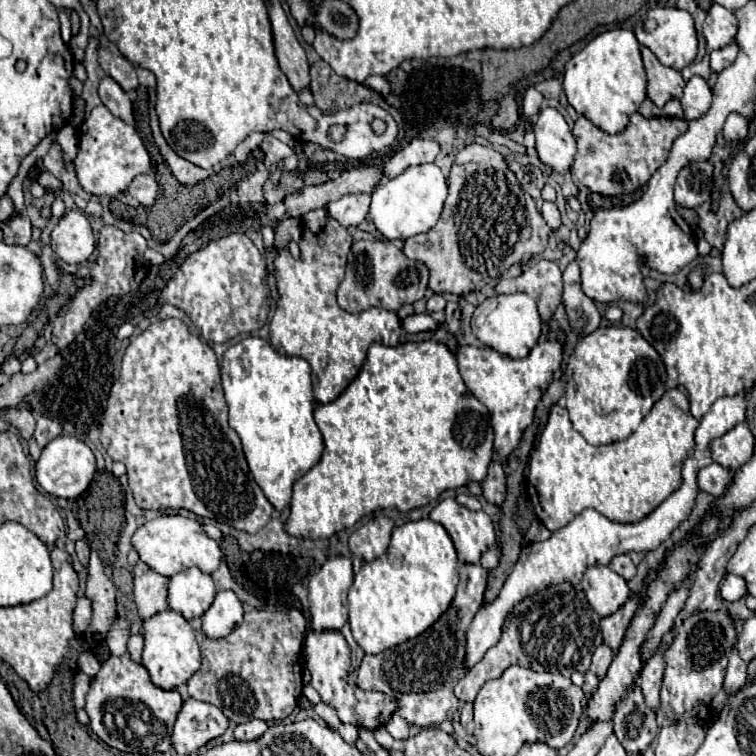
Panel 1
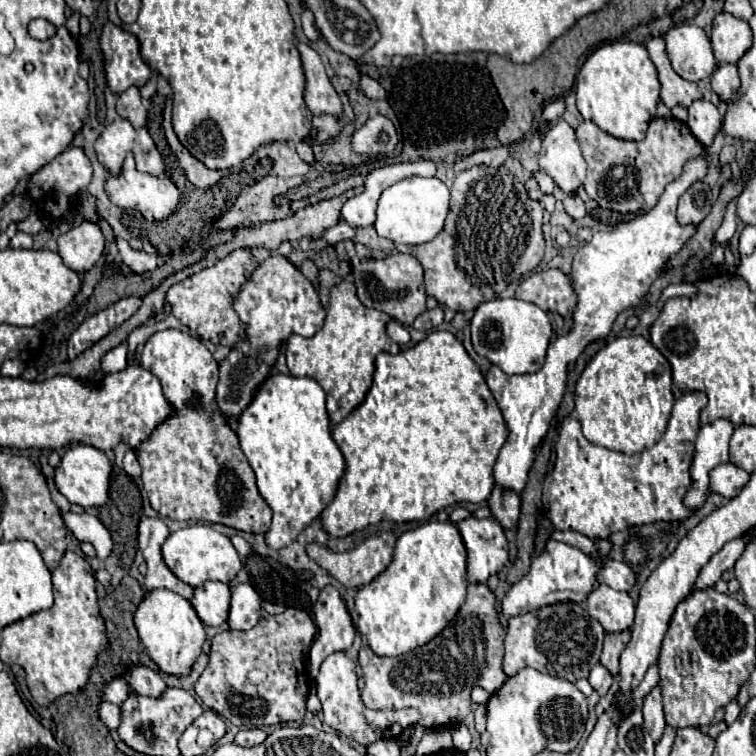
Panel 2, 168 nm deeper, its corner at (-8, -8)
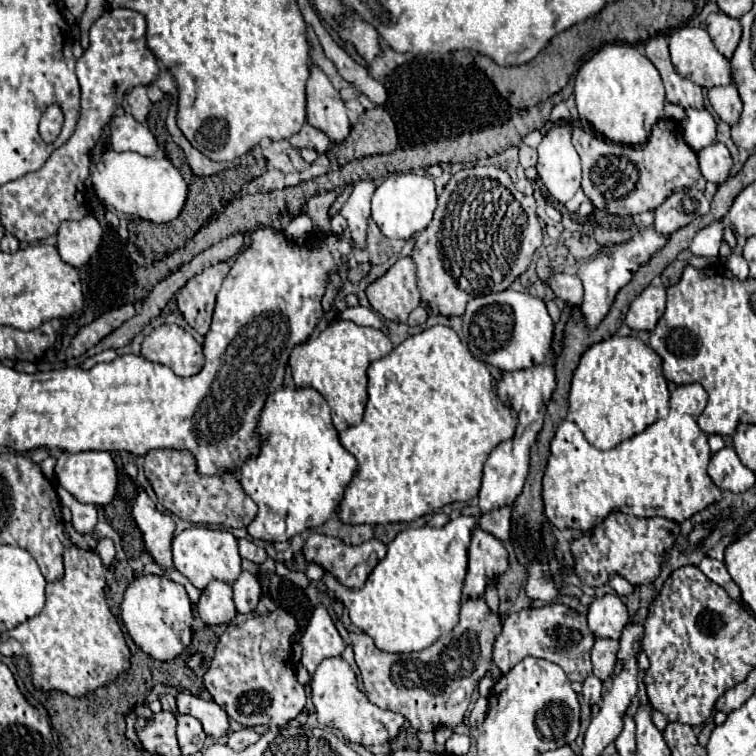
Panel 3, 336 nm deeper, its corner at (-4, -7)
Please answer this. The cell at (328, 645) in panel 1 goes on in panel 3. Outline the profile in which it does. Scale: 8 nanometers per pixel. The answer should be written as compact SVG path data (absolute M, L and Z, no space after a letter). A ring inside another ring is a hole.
M325 658L311 676L311 700L319 724L337 728L349 742L361 746L375 746L393 740L399 734L405 718L391 710L381 710L367 700L367 696L357 688L355 672L343 658Z

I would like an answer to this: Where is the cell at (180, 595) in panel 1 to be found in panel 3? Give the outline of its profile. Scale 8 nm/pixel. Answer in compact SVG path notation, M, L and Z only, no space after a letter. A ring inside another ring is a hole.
M213 580L201 594L197 604L199 618L213 626L213 624L229 624L235 616L235 604L233 604L233 590L229 584Z

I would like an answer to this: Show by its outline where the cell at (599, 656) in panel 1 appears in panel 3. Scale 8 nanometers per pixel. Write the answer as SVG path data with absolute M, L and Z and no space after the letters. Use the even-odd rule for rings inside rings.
M589 676L589 678L583 682L583 698L585 698L585 702L597 704L599 698L601 698L601 688L603 688L601 680L599 680L597 676Z

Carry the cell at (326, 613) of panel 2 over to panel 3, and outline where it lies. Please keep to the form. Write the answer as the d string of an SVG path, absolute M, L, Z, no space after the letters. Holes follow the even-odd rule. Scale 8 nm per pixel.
M317 606L317 610L313 612L313 618L305 634L301 636L301 646L303 646L301 664L309 670L309 674L315 672L321 660L341 656L341 652L345 650L345 644L323 606Z

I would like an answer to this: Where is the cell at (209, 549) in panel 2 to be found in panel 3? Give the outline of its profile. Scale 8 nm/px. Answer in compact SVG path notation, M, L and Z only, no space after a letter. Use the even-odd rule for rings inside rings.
M191 526L173 538L173 564L199 590L205 590L211 580L233 584L241 574L241 556L237 538L227 530L209 530L205 526Z

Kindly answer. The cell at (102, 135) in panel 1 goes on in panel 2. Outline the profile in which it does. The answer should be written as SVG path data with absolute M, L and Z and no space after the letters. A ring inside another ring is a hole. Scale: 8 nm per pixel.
M127 119L113 121L103 129L95 141L95 153L109 175L119 175L127 153L135 155L139 171L159 177L165 175L163 159L147 129L135 129Z

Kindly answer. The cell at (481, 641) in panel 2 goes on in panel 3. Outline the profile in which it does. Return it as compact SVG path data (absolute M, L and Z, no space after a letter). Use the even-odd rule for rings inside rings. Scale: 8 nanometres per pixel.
M463 598L461 620L453 628L453 632L445 638L439 638L433 646L421 652L389 654L379 650L363 632L355 632L349 636L367 698L379 708L389 708L397 714L403 714L403 718L409 720L415 730L433 732L441 726L455 728L459 722L463 722L473 690L487 672L491 672L493 680L501 676L491 660L493 642L499 634L501 622L489 610L485 600Z

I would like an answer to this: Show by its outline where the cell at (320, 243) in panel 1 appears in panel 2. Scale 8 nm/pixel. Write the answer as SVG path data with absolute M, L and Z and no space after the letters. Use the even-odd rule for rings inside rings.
M341 281L331 287L323 327L313 337L289 335L285 341L291 375L309 375L323 387L327 393L327 413L333 423L341 423L365 399L373 381L373 361L377 353L397 351L397 343L387 335L389 321L389 315L359 303L351 281Z

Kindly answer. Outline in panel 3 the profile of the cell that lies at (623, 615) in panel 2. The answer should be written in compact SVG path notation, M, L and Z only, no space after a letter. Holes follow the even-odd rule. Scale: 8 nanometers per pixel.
M603 596L595 598L595 602L589 606L589 630L597 638L613 638L619 640L623 628L629 622L627 606L619 600L619 596Z

